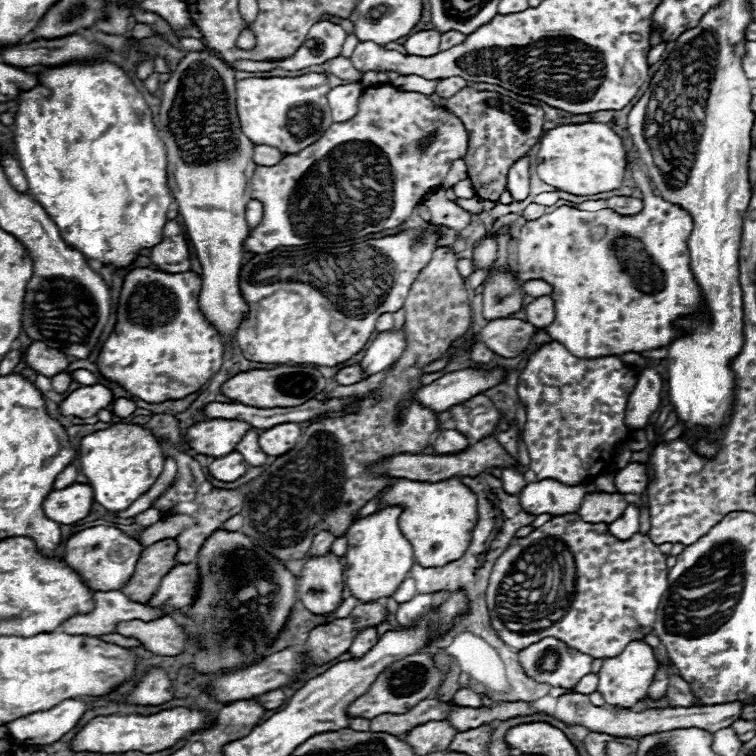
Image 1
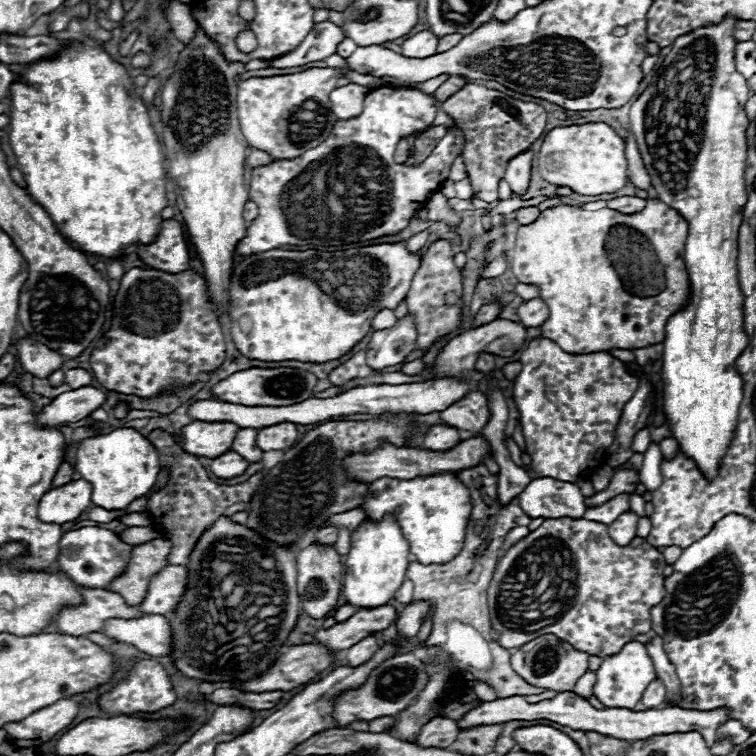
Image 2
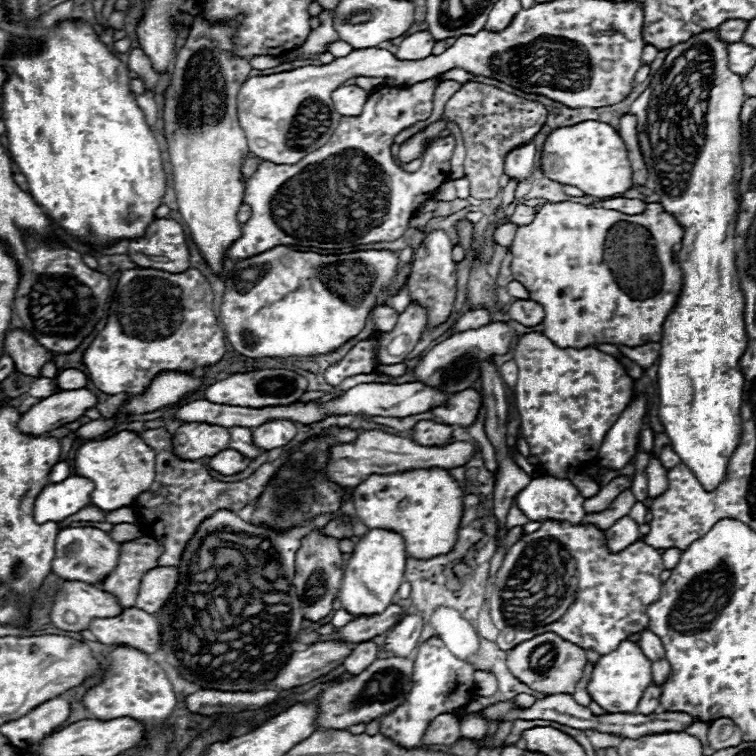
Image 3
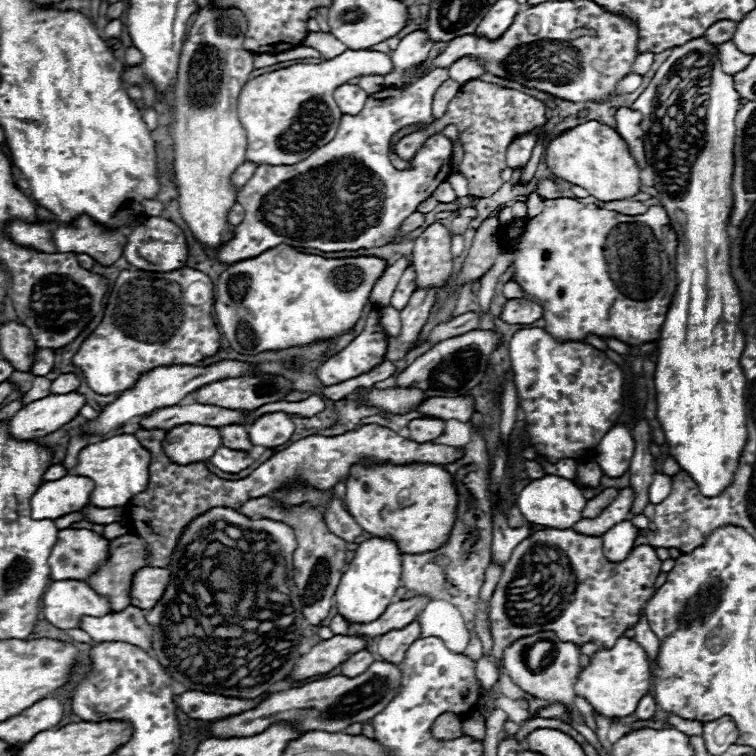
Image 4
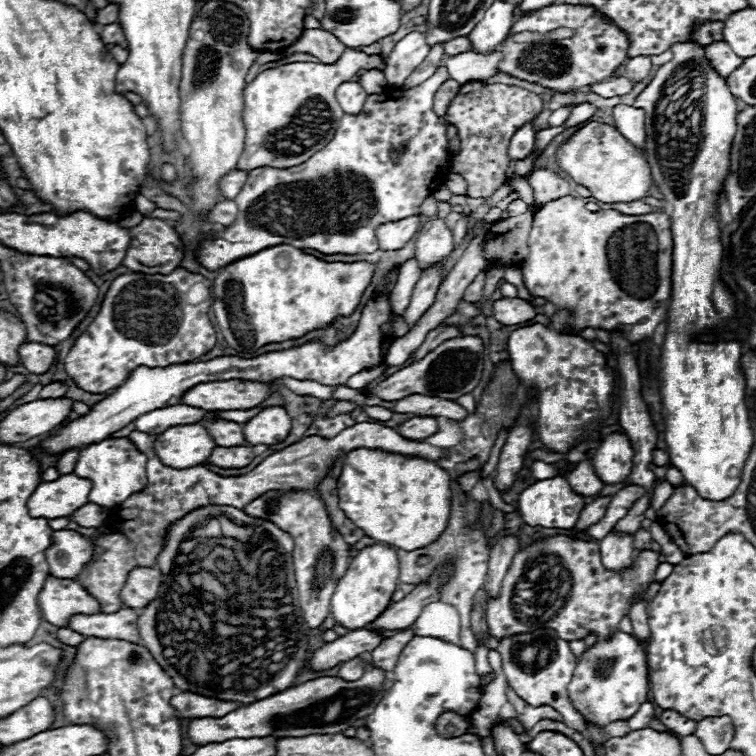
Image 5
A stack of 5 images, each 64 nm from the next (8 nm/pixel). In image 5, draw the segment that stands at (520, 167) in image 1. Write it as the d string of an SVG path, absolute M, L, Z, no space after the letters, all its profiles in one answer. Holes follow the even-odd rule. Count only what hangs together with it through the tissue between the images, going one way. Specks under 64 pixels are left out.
M524 124L520 130L516 130L516 134L510 140L510 148L508 148L510 158L522 160L524 156L528 156L530 150L534 148L534 138L536 138L536 130L532 124Z

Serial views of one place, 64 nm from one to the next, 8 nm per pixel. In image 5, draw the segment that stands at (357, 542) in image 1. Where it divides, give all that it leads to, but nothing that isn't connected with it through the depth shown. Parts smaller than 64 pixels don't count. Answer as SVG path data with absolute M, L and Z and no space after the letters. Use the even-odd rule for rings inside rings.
M380 544L362 548L358 556L350 562L350 568L340 578L330 598L330 616L334 624L340 624L348 630L358 630L374 622L392 602L392 594L398 584L398 572L398 558L392 548L384 548Z

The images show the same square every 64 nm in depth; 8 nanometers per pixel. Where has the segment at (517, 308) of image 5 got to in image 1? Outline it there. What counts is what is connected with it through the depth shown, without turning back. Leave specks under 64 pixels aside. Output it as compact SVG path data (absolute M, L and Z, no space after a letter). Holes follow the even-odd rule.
M540 296L534 302L522 306L522 312L526 312L526 322L532 322L536 328L544 328L554 320L554 302L548 296Z

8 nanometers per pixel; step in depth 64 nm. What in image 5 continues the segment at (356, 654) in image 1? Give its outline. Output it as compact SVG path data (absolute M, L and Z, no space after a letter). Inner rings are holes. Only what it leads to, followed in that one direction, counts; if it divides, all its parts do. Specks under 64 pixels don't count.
M352 658L348 662L344 662L340 668L338 668L338 678L344 678L346 682L354 682L356 678L360 678L364 672L368 670L368 660L362 660L362 658Z

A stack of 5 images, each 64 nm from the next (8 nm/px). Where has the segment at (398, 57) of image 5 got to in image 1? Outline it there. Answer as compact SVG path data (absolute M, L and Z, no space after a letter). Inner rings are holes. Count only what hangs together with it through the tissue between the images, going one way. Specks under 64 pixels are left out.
M420 30L404 42L404 50L410 56L434 56L440 52L440 32Z

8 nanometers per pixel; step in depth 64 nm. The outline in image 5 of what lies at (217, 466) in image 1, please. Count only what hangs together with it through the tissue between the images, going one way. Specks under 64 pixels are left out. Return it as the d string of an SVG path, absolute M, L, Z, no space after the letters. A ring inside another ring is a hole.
M216 446L208 462L220 468L242 468L242 466L248 466L252 458L254 458L252 446L232 446L232 448Z

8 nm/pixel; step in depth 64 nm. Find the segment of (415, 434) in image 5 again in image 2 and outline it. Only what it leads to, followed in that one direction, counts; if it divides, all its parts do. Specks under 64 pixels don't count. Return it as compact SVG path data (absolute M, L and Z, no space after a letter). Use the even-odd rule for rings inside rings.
M426 426L422 446L430 450L450 450L460 442L458 430L452 426Z

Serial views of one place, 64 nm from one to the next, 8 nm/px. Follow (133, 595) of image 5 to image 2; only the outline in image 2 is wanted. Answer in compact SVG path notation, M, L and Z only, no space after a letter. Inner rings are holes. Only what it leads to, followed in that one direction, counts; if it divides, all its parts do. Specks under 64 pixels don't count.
M166 566L150 578L146 596L140 610L146 614L166 614L182 598L188 580L188 570L184 566Z

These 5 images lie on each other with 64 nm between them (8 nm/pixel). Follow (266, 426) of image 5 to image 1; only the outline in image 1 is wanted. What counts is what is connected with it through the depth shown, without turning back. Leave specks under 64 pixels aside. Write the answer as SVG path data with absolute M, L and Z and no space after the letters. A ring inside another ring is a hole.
M284 422L284 424L272 426L264 432L260 432L258 444L266 454L280 456L280 454L286 454L288 450L292 450L298 436L300 436L300 426L294 422Z

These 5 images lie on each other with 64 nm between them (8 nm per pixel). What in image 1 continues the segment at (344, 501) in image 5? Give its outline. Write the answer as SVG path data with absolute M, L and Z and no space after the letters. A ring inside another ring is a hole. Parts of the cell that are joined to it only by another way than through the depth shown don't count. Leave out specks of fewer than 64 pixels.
M400 478L382 490L378 500L378 510L386 506L402 506L400 530L412 544L414 560L420 566L446 566L466 552L472 538L472 528L476 524L476 496L458 478L446 478L444 482Z

